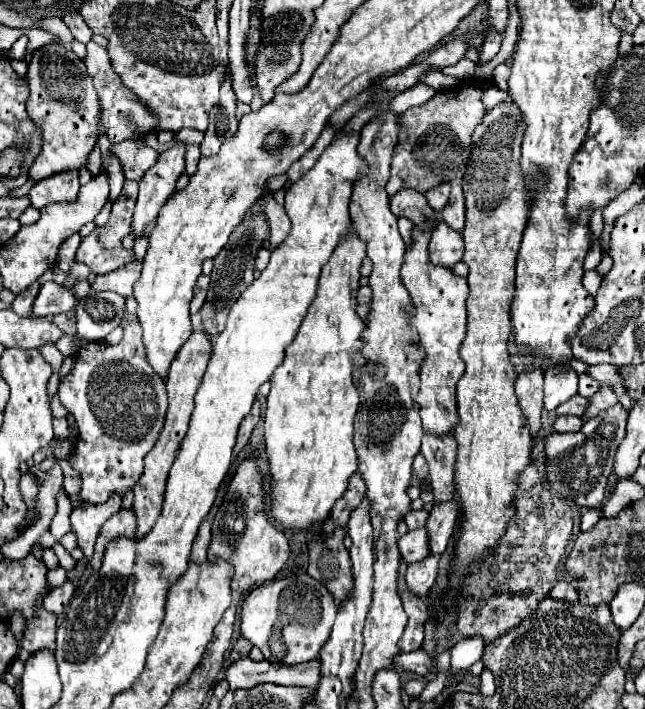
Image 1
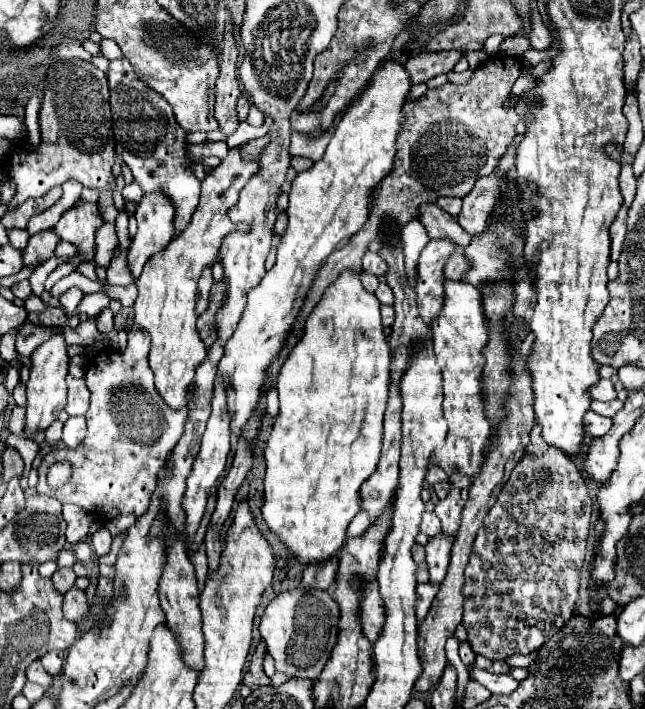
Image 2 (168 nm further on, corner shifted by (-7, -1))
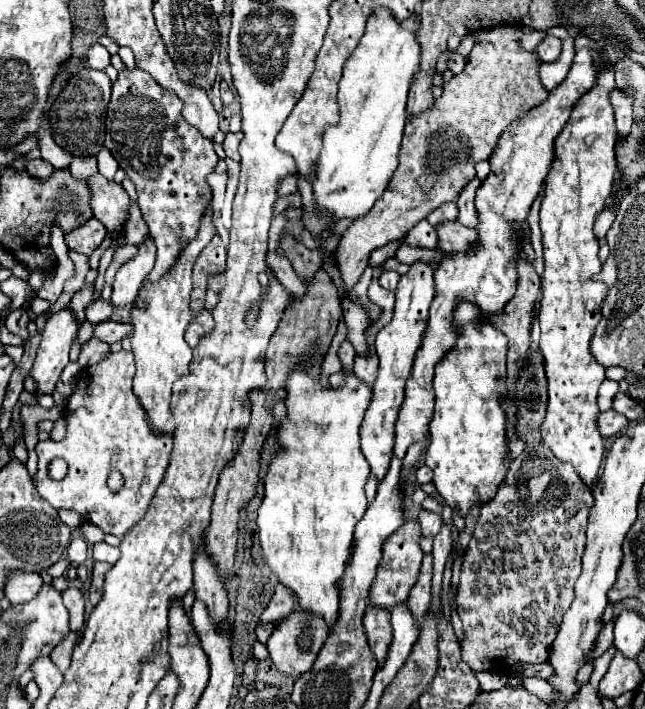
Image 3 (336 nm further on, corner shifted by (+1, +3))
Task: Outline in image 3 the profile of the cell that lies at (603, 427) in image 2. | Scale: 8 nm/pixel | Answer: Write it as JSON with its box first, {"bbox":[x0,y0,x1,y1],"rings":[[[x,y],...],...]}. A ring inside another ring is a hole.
{"bbox":[598,411,628,437],"rings":[[[606,411],[598,415],[598,431],[602,433],[602,437],[610,437],[616,435],[620,431],[624,431],[628,425],[628,419],[616,411]]]}

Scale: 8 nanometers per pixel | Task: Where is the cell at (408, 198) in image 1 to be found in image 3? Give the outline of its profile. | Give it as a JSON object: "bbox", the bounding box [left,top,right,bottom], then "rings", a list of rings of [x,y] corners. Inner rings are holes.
{"bbox":[434,221,476,253],"rings":[[[446,221],[434,227],[438,233],[438,249],[444,253],[458,253],[468,247],[470,241],[474,241],[476,231],[460,225],[458,221]]]}

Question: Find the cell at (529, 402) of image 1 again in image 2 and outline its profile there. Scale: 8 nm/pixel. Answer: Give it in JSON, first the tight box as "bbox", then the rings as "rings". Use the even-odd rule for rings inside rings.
{"bbox":[464,425,592,661],"rings":[[[538,425],[530,433],[530,445],[514,473],[498,495],[496,505],[486,515],[466,567],[464,619],[468,643],[476,655],[490,661],[504,661],[510,655],[530,655],[538,651],[574,615],[580,575],[586,559],[586,539],[592,519],[592,497],[586,479],[574,461],[542,439]]]}

